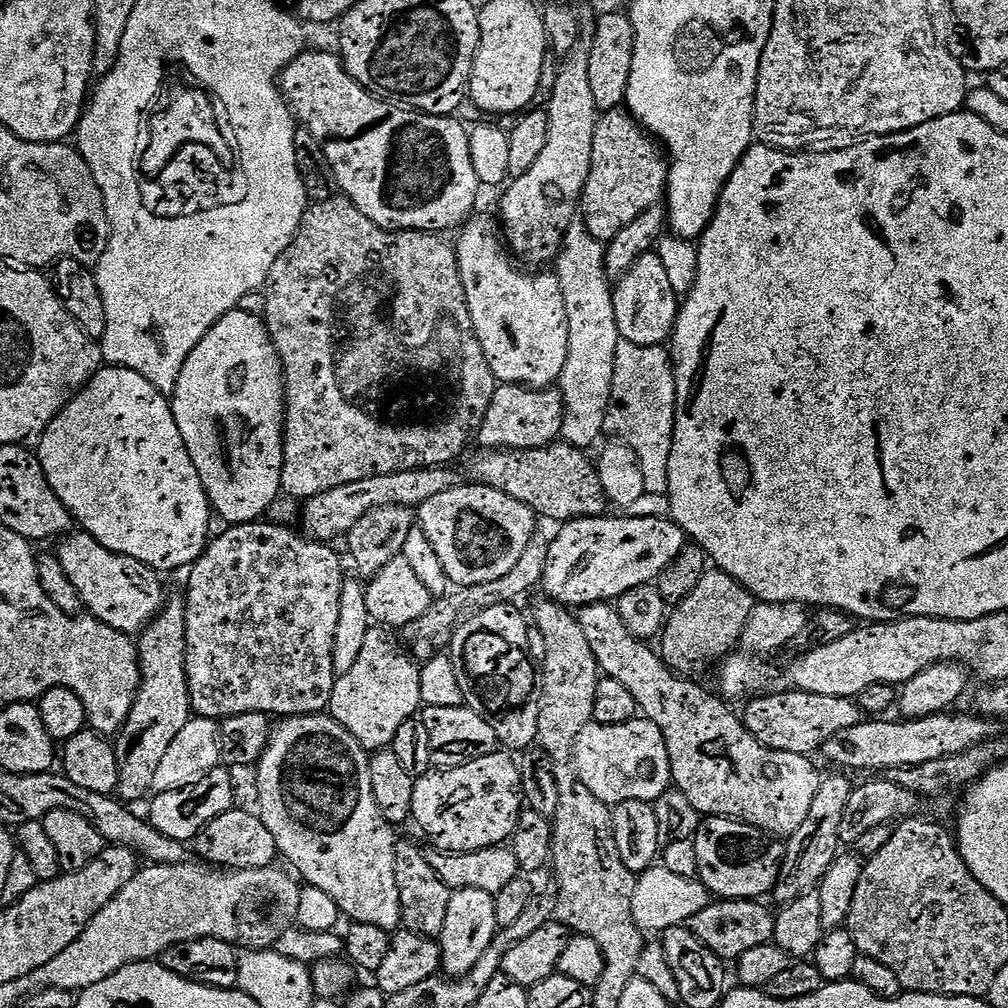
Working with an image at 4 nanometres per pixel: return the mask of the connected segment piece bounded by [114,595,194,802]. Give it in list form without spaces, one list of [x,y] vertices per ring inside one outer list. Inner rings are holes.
[[[183,595],[165,599],[164,607],[139,633],[140,689],[134,706],[114,740],[118,758],[118,786],[115,795],[125,802],[147,797],[154,786],[154,774],[170,742],[182,726],[193,719],[190,686],[186,678],[186,606]]]

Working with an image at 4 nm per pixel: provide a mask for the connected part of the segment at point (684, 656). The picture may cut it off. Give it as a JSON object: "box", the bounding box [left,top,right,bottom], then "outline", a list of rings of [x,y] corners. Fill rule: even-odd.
{"box":[658,567,757,674],"outline":[[[709,567],[708,571],[702,574],[702,582],[698,582],[698,586],[694,586],[694,590],[690,590],[690,594],[686,594],[686,598],[675,605],[667,617],[662,639],[659,641],[661,644],[658,644],[664,663],[677,673],[688,674],[691,673],[691,668],[700,668],[714,660],[721,661],[735,649],[732,647],[740,644],[742,634],[746,630],[746,622],[750,622],[750,614],[757,602],[756,597],[746,590],[746,586],[738,583],[733,576],[726,574],[721,568]]]}

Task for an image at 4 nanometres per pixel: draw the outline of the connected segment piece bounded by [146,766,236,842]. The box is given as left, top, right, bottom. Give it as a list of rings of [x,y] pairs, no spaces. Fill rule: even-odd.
[[[217,766],[210,770],[210,774],[206,774],[206,778],[201,778],[190,786],[182,786],[182,790],[155,793],[151,797],[152,805],[149,806],[148,812],[146,811],[147,819],[170,838],[185,842],[195,841],[203,828],[214,822],[214,818],[233,811],[236,788],[232,785],[231,775],[233,776],[233,773],[227,767]]]

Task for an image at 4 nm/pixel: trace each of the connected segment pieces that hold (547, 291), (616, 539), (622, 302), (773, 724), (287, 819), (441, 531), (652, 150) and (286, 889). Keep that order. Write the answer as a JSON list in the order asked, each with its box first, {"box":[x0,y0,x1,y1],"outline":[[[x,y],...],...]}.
[{"box":[454,215,568,387],"outline":[[[473,215],[459,229],[460,237],[454,240],[474,334],[500,384],[553,387],[566,366],[568,353],[568,323],[562,286],[555,274],[531,276],[528,272],[519,272],[502,243],[497,221],[493,217],[492,220],[488,216]]]},{"box":[540,515,686,606],"outline":[[[612,515],[578,518],[559,525],[560,533],[551,537],[548,546],[550,556],[540,583],[547,599],[565,606],[619,601],[630,590],[652,584],[686,546],[684,532],[671,518]]]},{"box":[612,251,681,346],"outline":[[[655,251],[642,254],[626,270],[626,274],[615,281],[612,289],[614,302],[614,322],[618,322],[621,340],[634,342],[634,346],[664,346],[671,341],[676,328],[676,315],[680,313],[681,301],[674,294]]]},{"box":[742,691,862,757],"outline":[[[787,691],[754,696],[743,705],[742,719],[746,730],[754,734],[762,746],[811,757],[812,752],[819,753],[824,744],[834,738],[834,734],[850,730],[850,726],[858,726],[862,722],[862,713],[855,699]]]},{"box":[254,714,401,930],"outline":[[[328,714],[289,716],[281,719],[275,725],[266,750],[262,754],[259,764],[255,765],[254,772],[256,772],[256,792],[260,795],[258,815],[260,821],[266,826],[266,830],[270,830],[270,834],[274,834],[277,853],[283,859],[285,856],[308,879],[305,881],[311,887],[322,890],[322,894],[330,894],[330,898],[334,898],[334,902],[340,907],[341,913],[349,921],[389,930],[399,929],[401,927],[400,900],[394,872],[395,848],[398,836],[392,833],[395,832],[393,825],[389,824],[386,818],[382,818],[382,810],[378,810],[378,802],[374,798],[374,786],[370,786],[370,756],[358,742],[358,738],[354,738],[354,734],[347,732],[337,720],[333,720],[331,715]]]},{"box":[418,483,538,586],"outline":[[[461,483],[459,486],[446,490],[442,494],[437,494],[435,498],[430,498],[430,502],[421,504],[418,508],[418,527],[424,531],[426,538],[430,538],[430,546],[434,546],[438,559],[442,561],[442,566],[446,570],[449,581],[456,586],[474,586],[482,582],[495,582],[498,578],[503,578],[508,571],[514,570],[514,566],[518,566],[518,558],[522,558],[522,554],[526,554],[526,545],[530,543],[530,538],[537,535],[538,532],[538,528],[536,528],[538,517],[535,512],[530,510],[530,506],[518,502],[518,498],[510,498],[510,494],[506,494],[502,490],[488,488],[485,484],[467,483]]]},{"box":[578,107,668,240],"outline":[[[623,107],[603,113],[594,130],[590,174],[578,197],[579,223],[595,240],[618,238],[619,232],[626,230],[638,214],[665,199],[667,186],[668,161],[648,129]]]},{"box":[47,862,301,994],"outline":[[[202,862],[141,867],[135,878],[126,882],[119,894],[84,927],[79,938],[49,962],[47,971],[52,972],[51,987],[76,994],[110,978],[110,974],[122,970],[127,964],[136,964],[140,960],[155,961],[170,946],[198,938],[218,938],[244,950],[271,949],[282,934],[296,924],[301,890],[299,883],[295,884],[278,869],[273,866],[217,870]]]}]

